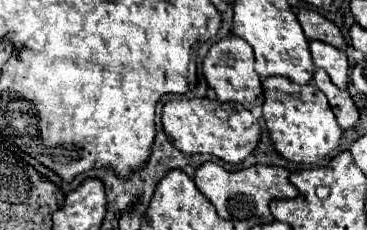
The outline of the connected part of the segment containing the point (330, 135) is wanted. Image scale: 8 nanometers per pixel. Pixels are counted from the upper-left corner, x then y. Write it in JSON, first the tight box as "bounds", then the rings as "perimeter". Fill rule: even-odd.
{"bounds":[262,76,342,166],"perimeter":[[[282,76],[266,78],[262,82],[264,92],[264,120],[268,126],[270,140],[282,158],[296,164],[314,166],[318,164],[342,138],[342,128],[336,122],[325,94],[315,85],[300,85]],[[276,90],[276,92],[270,92]],[[298,96],[298,98],[296,98]]]}

